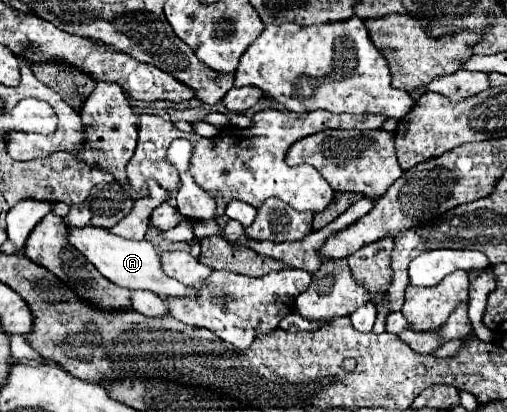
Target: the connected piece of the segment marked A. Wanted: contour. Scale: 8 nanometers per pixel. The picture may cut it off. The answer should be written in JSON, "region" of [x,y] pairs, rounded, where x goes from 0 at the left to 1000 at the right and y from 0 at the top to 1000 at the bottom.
{"region":[[[166,549],[166,553],[134,553],[134,587],[150,607],[158,607],[205,675],[213,675],[233,694],[245,694],[256,704],[296,704],[316,718],[363,718],[371,709],[363,689],[355,689],[351,680],[320,660],[316,626],[292,583],[249,583],[221,568],[209,553]]]}

